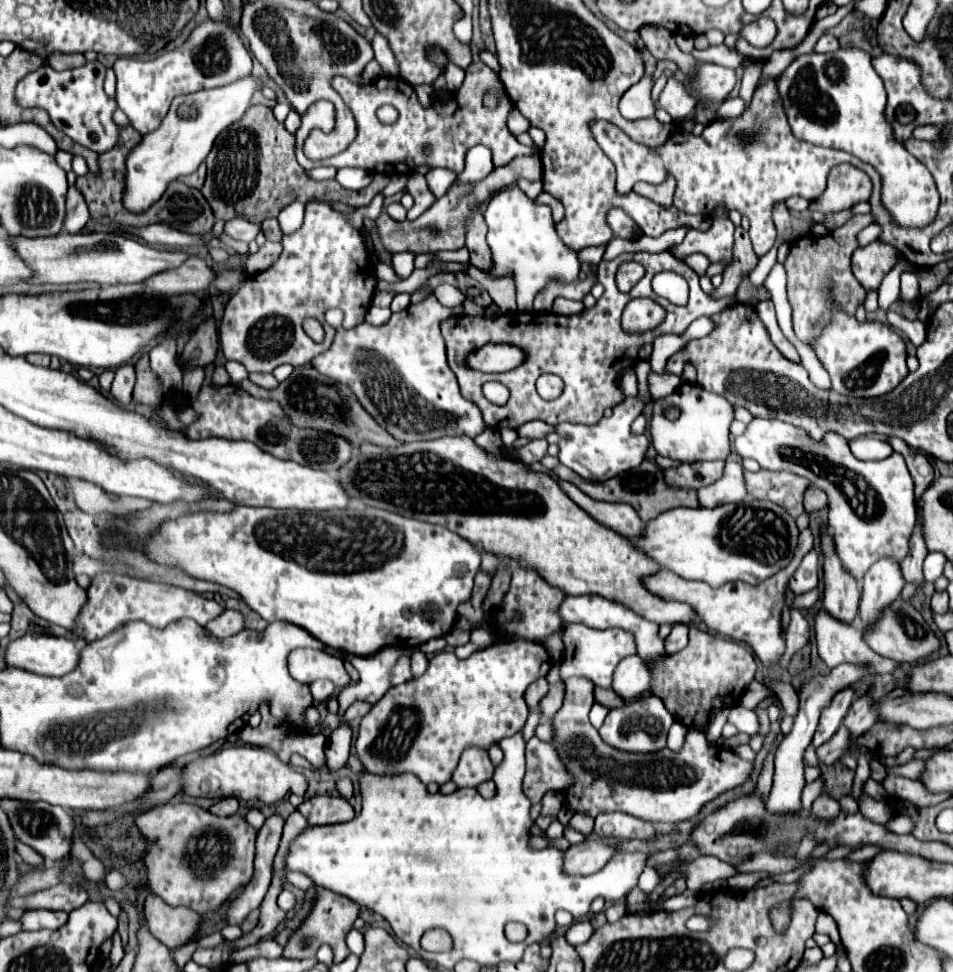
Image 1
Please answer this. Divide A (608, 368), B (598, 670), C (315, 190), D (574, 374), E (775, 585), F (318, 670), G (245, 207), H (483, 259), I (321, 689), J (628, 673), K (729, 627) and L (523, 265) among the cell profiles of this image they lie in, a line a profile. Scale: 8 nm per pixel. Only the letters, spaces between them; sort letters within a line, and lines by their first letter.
A D
B
C G
E K
F
H
I
J
L

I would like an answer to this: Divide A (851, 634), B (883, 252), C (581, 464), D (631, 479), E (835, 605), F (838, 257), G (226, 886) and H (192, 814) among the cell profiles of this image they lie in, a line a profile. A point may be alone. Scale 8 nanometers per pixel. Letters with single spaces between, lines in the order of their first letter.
A
B
C
D
E
F
G H

